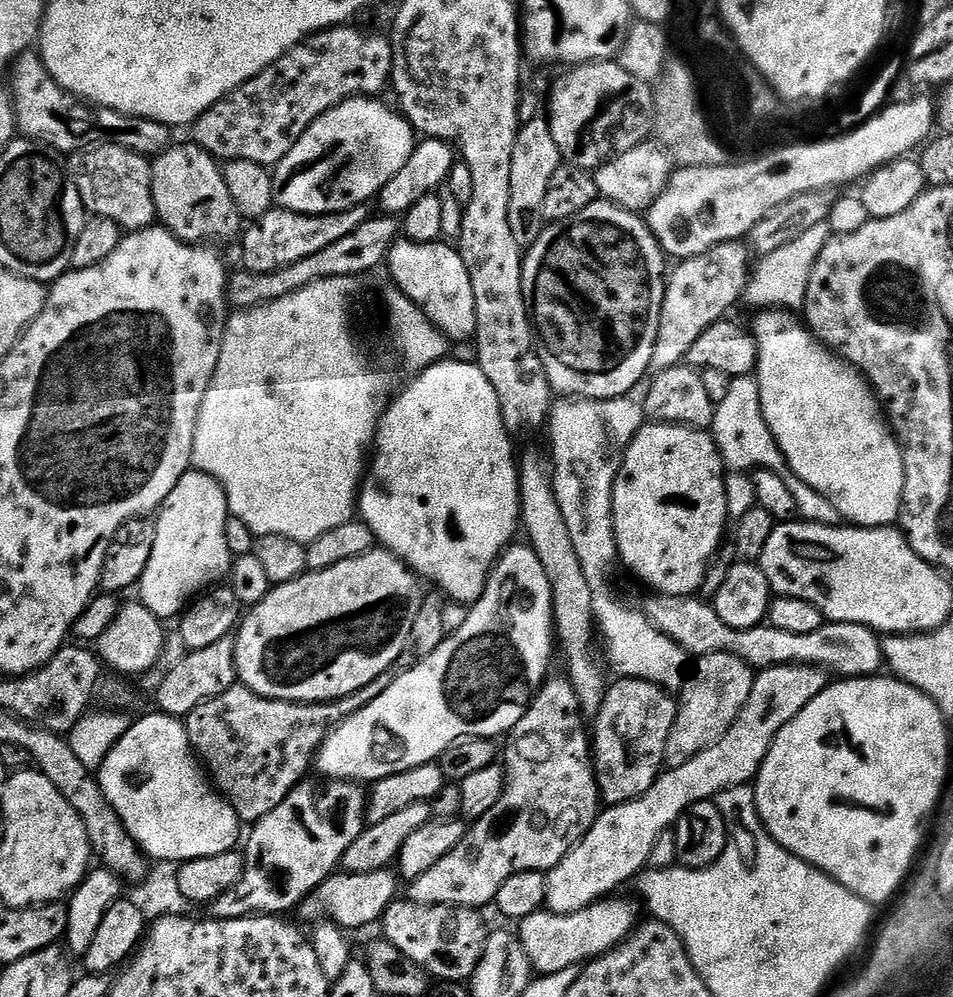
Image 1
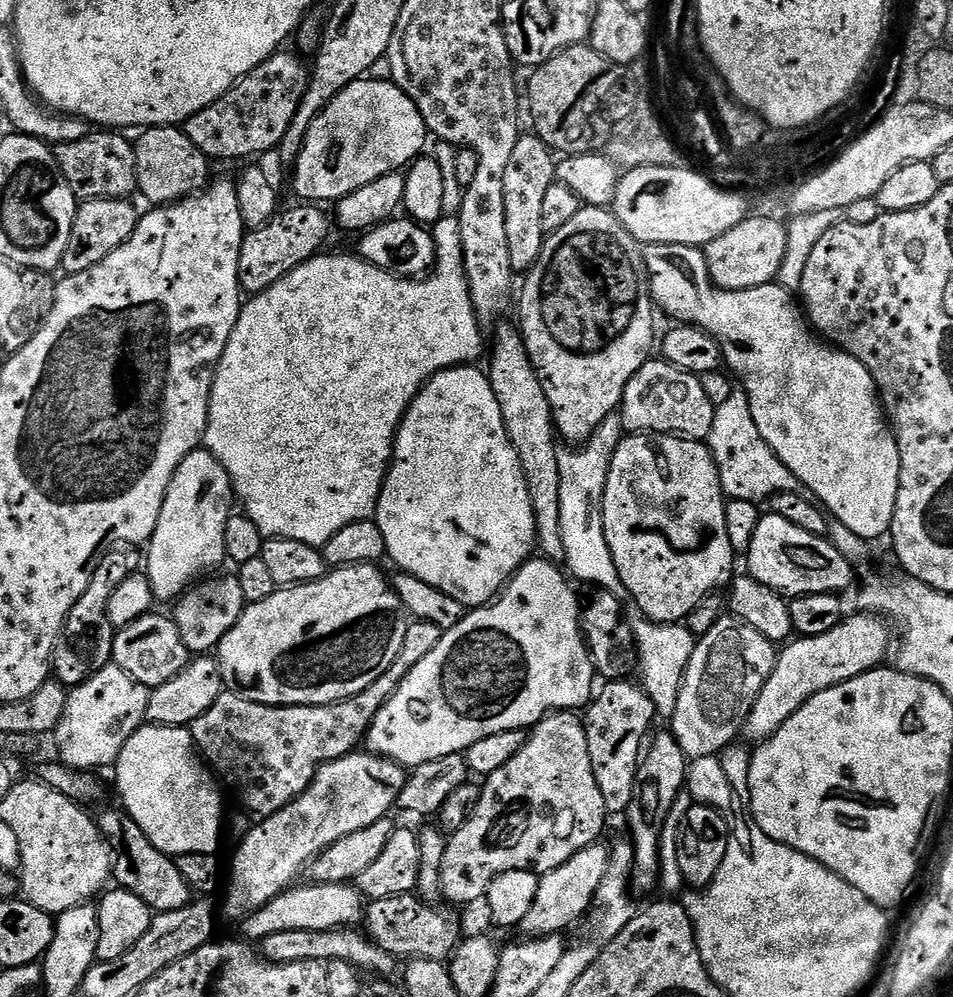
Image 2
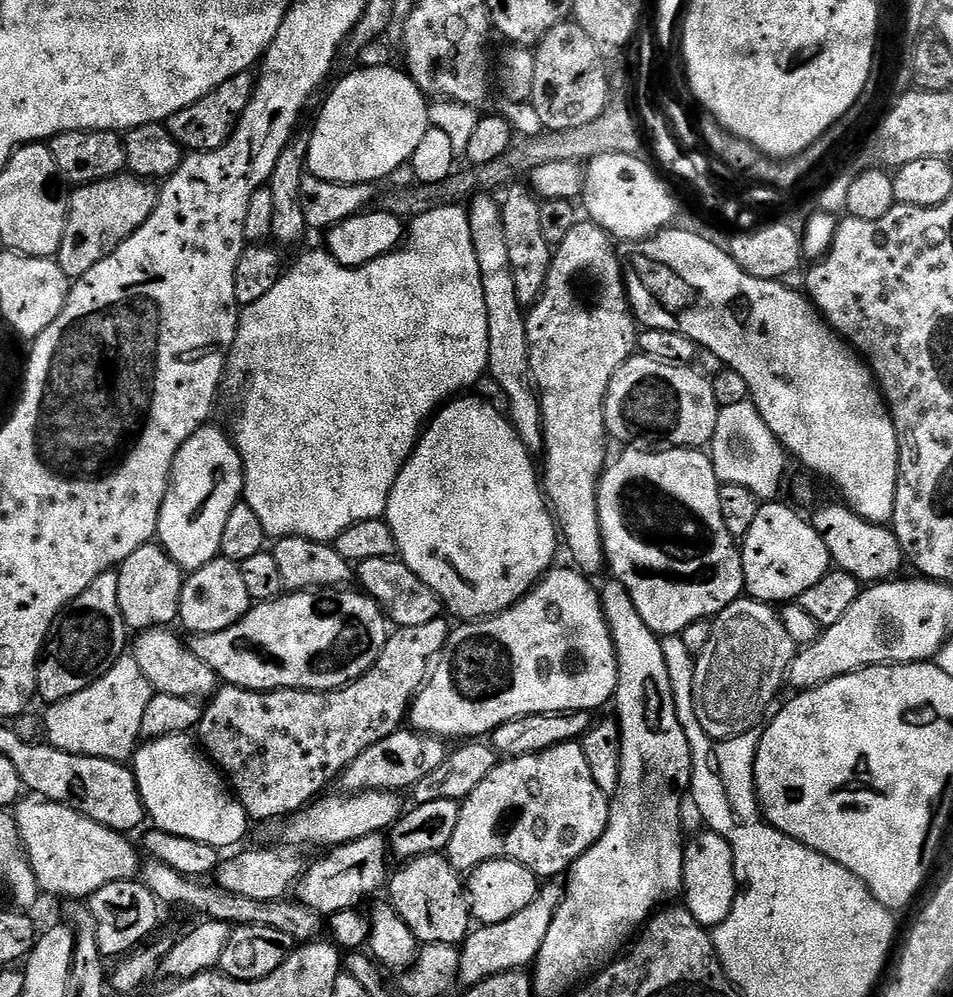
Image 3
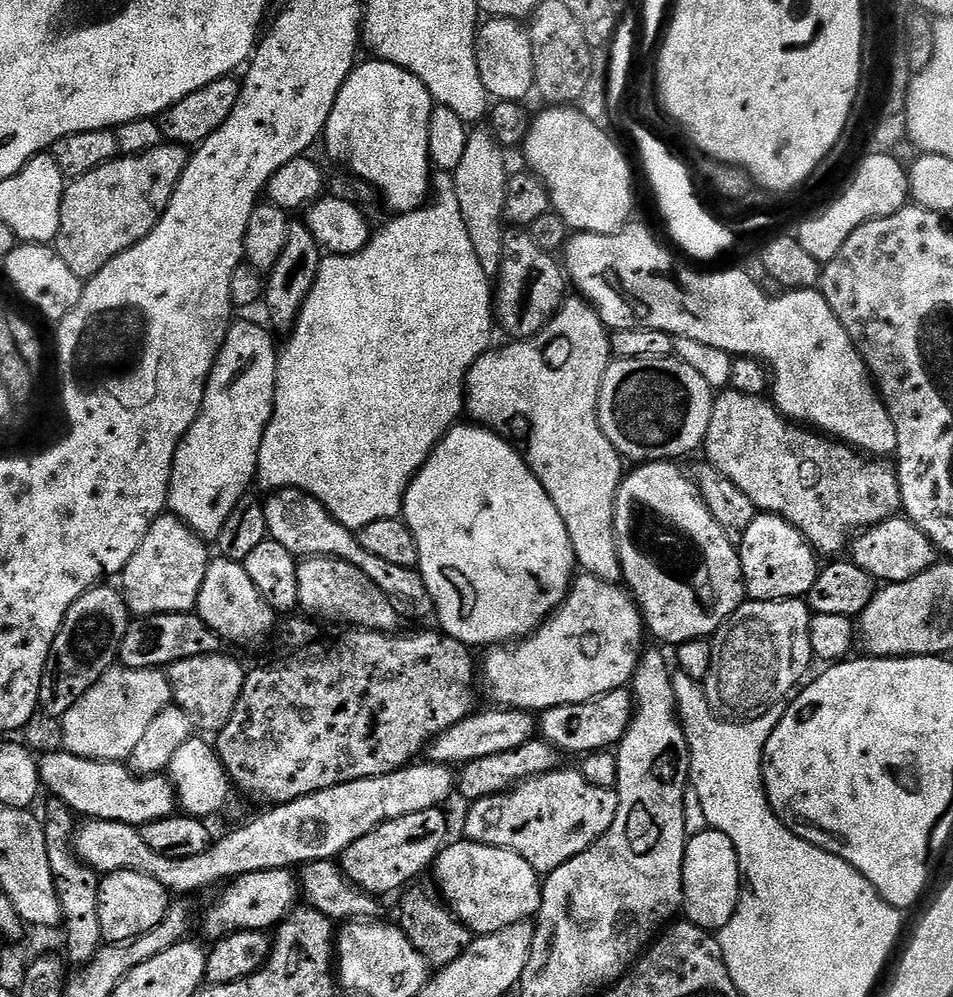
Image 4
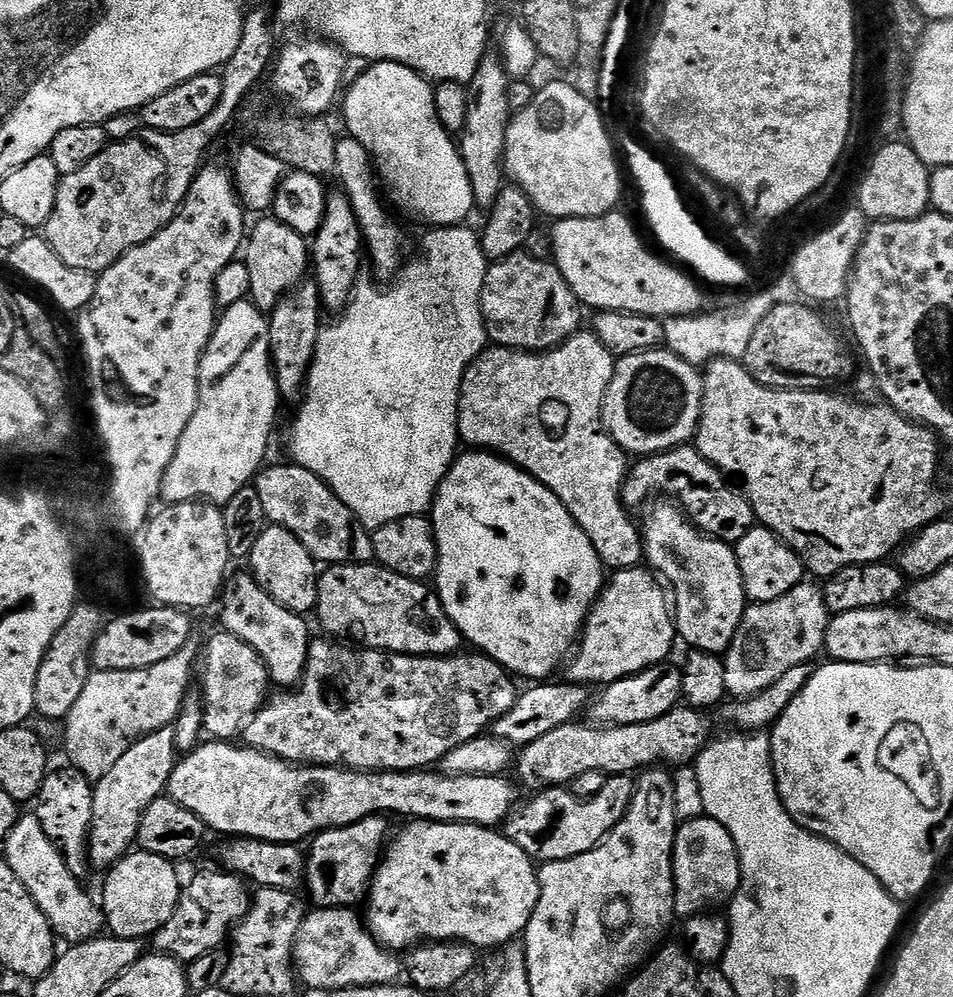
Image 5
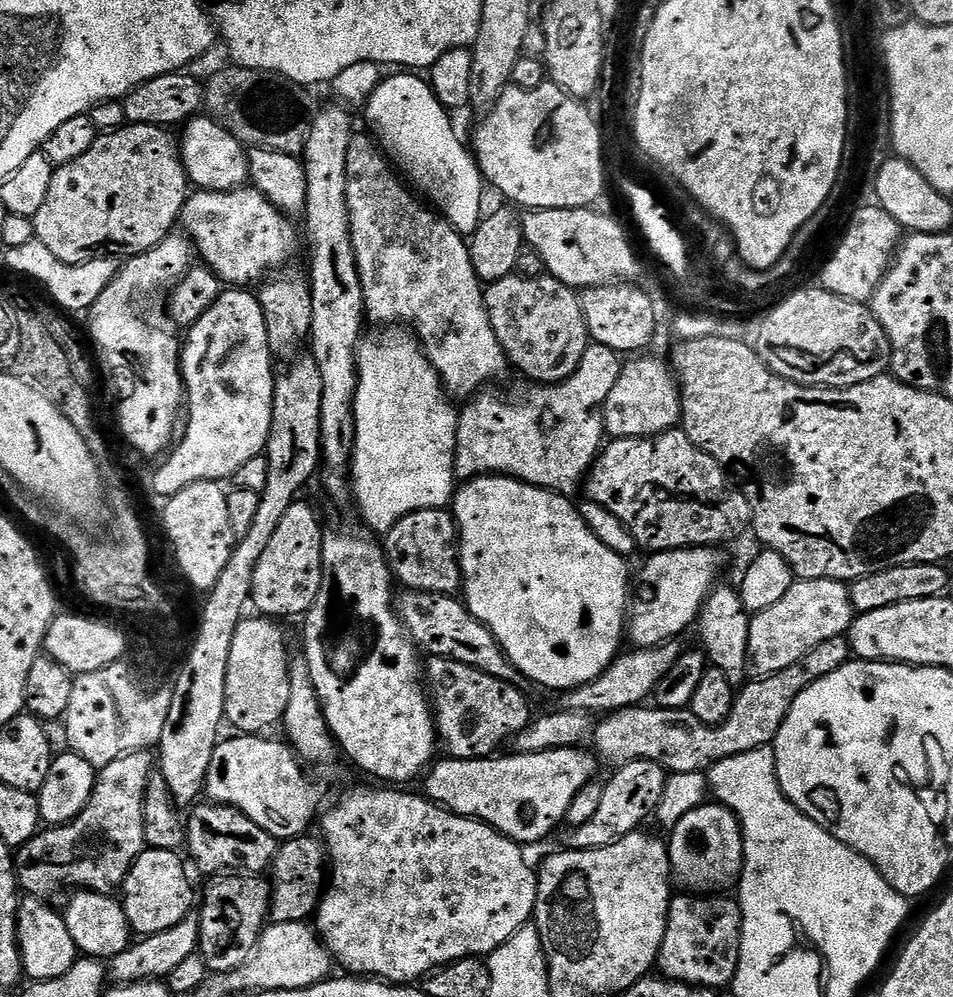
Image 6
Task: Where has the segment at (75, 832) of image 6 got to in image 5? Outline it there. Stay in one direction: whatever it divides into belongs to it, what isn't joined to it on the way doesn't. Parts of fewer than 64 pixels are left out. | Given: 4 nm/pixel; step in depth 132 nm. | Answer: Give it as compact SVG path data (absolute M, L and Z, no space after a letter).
M175 727L159 728L134 742L134 746L118 758L110 774L95 781L92 793L94 814L92 828L88 831L88 859L93 869L112 868L133 851L142 814L146 814L146 806L150 806L150 802L165 795L177 759Z

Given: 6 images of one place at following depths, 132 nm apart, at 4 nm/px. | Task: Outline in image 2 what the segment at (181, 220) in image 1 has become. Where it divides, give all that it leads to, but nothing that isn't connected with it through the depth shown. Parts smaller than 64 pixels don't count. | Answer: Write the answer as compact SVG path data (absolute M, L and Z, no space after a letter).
M157 124L154 128L145 128L135 137L136 150L136 186L139 195L144 195L152 206L167 206L186 196L195 196L209 183L207 156L190 142L183 127Z

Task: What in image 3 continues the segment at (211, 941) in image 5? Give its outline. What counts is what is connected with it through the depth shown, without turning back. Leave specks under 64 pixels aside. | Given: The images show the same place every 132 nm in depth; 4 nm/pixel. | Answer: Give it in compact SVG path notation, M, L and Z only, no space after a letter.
M375 832L366 838L351 840L349 844L337 844L325 851L321 860L309 863L294 885L297 901L310 906L321 916L330 918L342 910L359 909L360 903L375 892L383 893L390 879L390 840L384 832Z

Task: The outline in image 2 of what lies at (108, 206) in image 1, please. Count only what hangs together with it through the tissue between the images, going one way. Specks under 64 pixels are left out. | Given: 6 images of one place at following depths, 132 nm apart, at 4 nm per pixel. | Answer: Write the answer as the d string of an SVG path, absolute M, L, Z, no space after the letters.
M92 130L86 138L55 145L56 161L70 182L77 201L114 198L123 200L137 191L136 150L131 139L116 130Z

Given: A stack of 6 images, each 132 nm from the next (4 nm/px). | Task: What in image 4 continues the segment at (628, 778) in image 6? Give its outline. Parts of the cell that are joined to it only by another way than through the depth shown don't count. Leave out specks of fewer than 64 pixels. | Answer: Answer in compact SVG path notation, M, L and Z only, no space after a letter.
M561 766L555 772L547 772L526 780L523 784L500 792L497 796L487 796L471 801L468 817L464 820L463 839L473 840L475 844L485 844L495 848L505 848L530 862L537 874L553 872L570 858L582 854L614 822L618 814L618 794L611 787L600 787L586 780L580 770L571 772L567 766Z

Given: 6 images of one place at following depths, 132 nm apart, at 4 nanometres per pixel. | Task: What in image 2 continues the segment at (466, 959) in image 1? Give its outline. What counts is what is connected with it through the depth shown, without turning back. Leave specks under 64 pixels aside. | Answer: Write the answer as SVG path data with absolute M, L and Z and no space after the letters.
M416 894L395 896L371 901L363 913L362 924L366 935L394 957L447 961L462 943L460 920L451 911L455 912L444 906L439 912L436 906Z

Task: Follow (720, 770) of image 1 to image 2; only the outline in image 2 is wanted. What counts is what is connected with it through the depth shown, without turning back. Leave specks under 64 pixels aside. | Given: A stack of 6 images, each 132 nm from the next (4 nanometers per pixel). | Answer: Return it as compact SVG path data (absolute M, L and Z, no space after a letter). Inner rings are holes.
M876 614L845 615L834 630L826 634L795 639L785 645L777 655L774 670L766 685L759 692L758 702L750 710L750 718L744 724L743 735L755 742L768 740L814 694L830 690L850 678L858 678L885 663L888 647L893 647L894 636L888 633L885 621ZM597 842L589 848L583 848L578 854L562 862L562 866L540 876L536 904L530 906L530 914L526 914L526 918L522 918L518 926L519 931L524 931L525 937L567 933L566 930L571 924L578 923L580 919L583 921L589 915L596 899L598 882L602 882L602 874L606 874L608 865L608 848L602 845L603 843Z

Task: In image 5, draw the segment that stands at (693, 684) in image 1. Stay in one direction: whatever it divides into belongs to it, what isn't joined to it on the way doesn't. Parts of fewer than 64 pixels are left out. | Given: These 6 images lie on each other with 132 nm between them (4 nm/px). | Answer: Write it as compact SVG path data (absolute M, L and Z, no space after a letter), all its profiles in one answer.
M809 582L765 604L749 603L734 634L734 642L723 653L725 686L732 698L747 698L774 686L782 674L794 666L809 663L816 651L824 648L830 613L823 591Z

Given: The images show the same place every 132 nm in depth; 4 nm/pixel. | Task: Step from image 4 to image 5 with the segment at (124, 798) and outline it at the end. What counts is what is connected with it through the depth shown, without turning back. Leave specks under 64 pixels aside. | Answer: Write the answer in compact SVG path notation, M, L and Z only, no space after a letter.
M204 742L193 748L191 752L181 755L179 759L177 759L174 770L168 779L166 792L174 802L178 802L182 806L186 806L186 810L198 814L198 818L202 818L205 829L212 831L213 828L214 831L221 832L221 837L235 838L238 836L247 836L250 840L269 840L275 844L299 845L301 843L300 840L305 839L304 841L307 841L309 838L315 836L316 833L323 832L326 828L341 828L347 824L364 820L367 816L379 816L381 814L391 814L393 817L395 817L394 815L408 816L404 818L415 818L417 820L446 820L458 824L500 826L512 815L518 804L518 799L516 800L517 785L515 783L512 785L508 779L509 777L507 775L450 776L440 770L421 770L419 772L357 772L351 768L317 768L315 766L289 764L286 760L279 760L276 756L260 752L257 748L241 746L236 742Z

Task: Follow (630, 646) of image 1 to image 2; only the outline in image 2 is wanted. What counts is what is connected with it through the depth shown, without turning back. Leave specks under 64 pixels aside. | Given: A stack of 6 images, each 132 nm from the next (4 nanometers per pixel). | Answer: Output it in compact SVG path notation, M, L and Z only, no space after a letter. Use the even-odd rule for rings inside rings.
M619 415L607 416L594 430L590 439L579 446L568 446L558 454L558 502L562 509L562 546L564 547L563 563L568 564L567 571L573 577L577 576L582 583L592 588L605 588L610 594L621 598L628 596L622 578L618 578L618 566L614 566L614 558L610 554L610 546L606 542L604 529L604 495L606 494L606 478L610 474L612 454L618 450L620 441L624 439L626 429L623 419ZM643 614L633 615L630 623L636 639L639 683L653 700L657 717L671 718L678 710L678 696L698 638L683 623L656 624Z

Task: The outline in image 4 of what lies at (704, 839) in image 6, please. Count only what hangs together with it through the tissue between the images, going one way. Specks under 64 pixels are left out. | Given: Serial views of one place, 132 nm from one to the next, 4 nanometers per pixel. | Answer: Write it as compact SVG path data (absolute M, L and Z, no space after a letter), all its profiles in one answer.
M709 830L697 836L688 836L684 845L684 902L682 912L687 923L696 924L713 934L734 918L734 910L740 901L742 877L738 854L734 850L734 842L726 838L726 834Z

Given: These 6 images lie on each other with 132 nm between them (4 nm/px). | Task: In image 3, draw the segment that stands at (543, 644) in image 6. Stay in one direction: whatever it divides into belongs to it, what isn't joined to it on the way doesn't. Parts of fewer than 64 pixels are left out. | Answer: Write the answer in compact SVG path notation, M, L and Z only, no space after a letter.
M461 394L436 409L432 419L420 433L420 440L416 443L412 456L402 466L398 474L398 482L394 482L394 490L390 490L390 502L386 513L388 525L394 534L399 559L403 560L410 570L414 570L414 574L418 574L418 578L422 578L426 586L436 591L445 609L449 613L453 612L460 622L485 620L488 616L498 616L507 608L513 608L525 594L531 592L548 575L550 569L557 563L556 544L558 548L558 525L542 491L542 480L538 475L537 465L536 468L532 465L533 457L528 447L524 445L522 438L518 438L512 421L501 409L499 412L490 401L472 395L476 394Z

